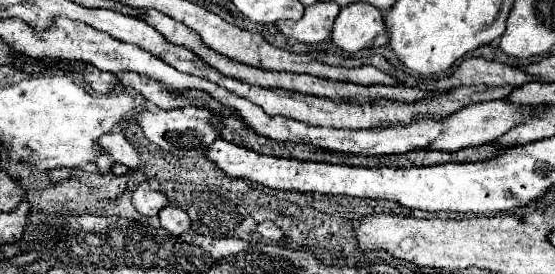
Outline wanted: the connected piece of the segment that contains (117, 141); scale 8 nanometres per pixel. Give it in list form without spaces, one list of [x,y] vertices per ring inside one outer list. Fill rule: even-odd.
[[[107,133],[103,135],[103,139],[99,139],[99,143],[117,163],[125,163],[131,169],[137,165],[137,151],[135,147],[127,145],[123,133]]]

